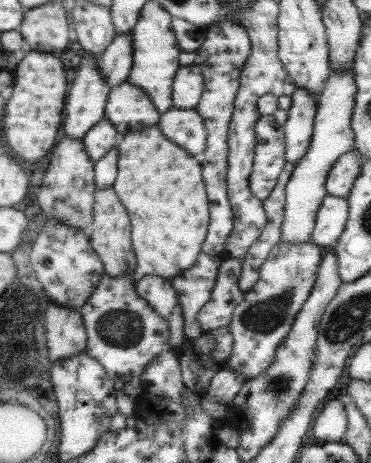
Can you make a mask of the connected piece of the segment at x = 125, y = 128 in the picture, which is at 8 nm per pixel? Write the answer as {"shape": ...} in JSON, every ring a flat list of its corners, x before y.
{"shape":[[123,81,111,87,105,118,115,125,118,133,141,131,158,125,160,115,151,97,133,83]]}

